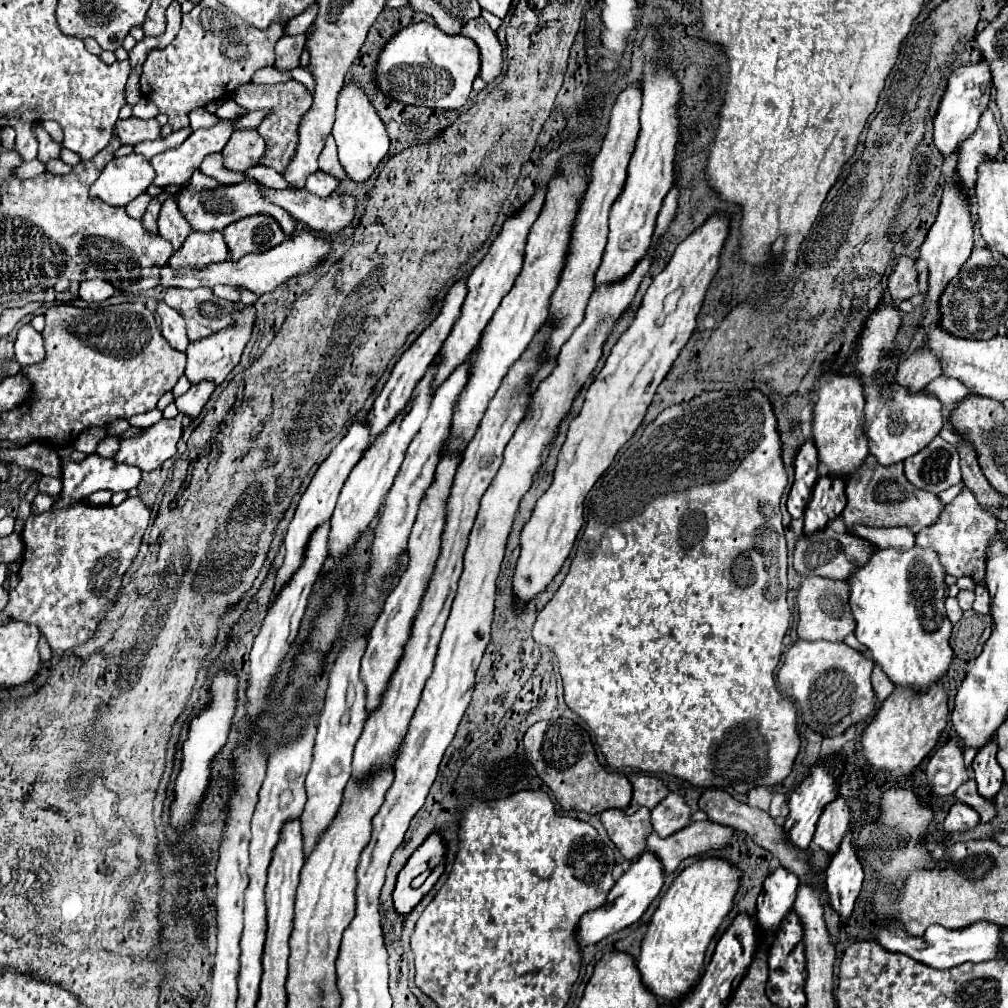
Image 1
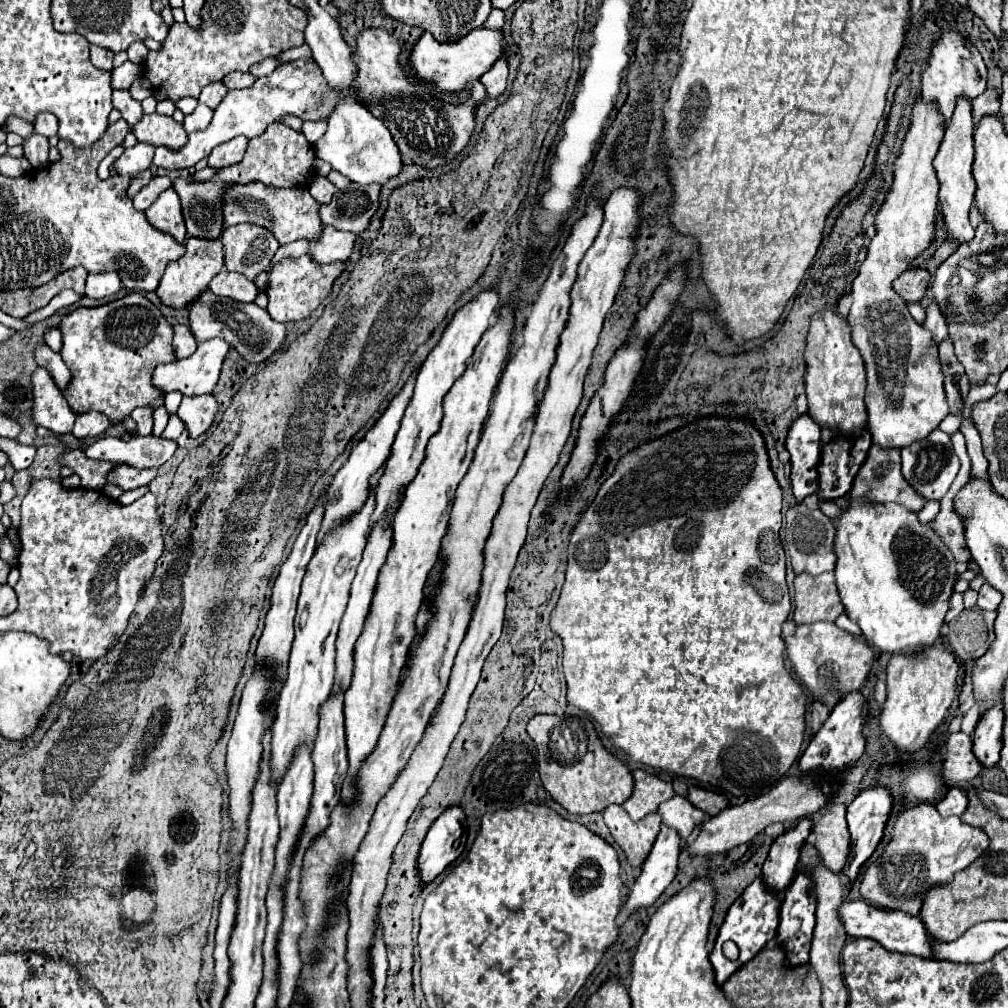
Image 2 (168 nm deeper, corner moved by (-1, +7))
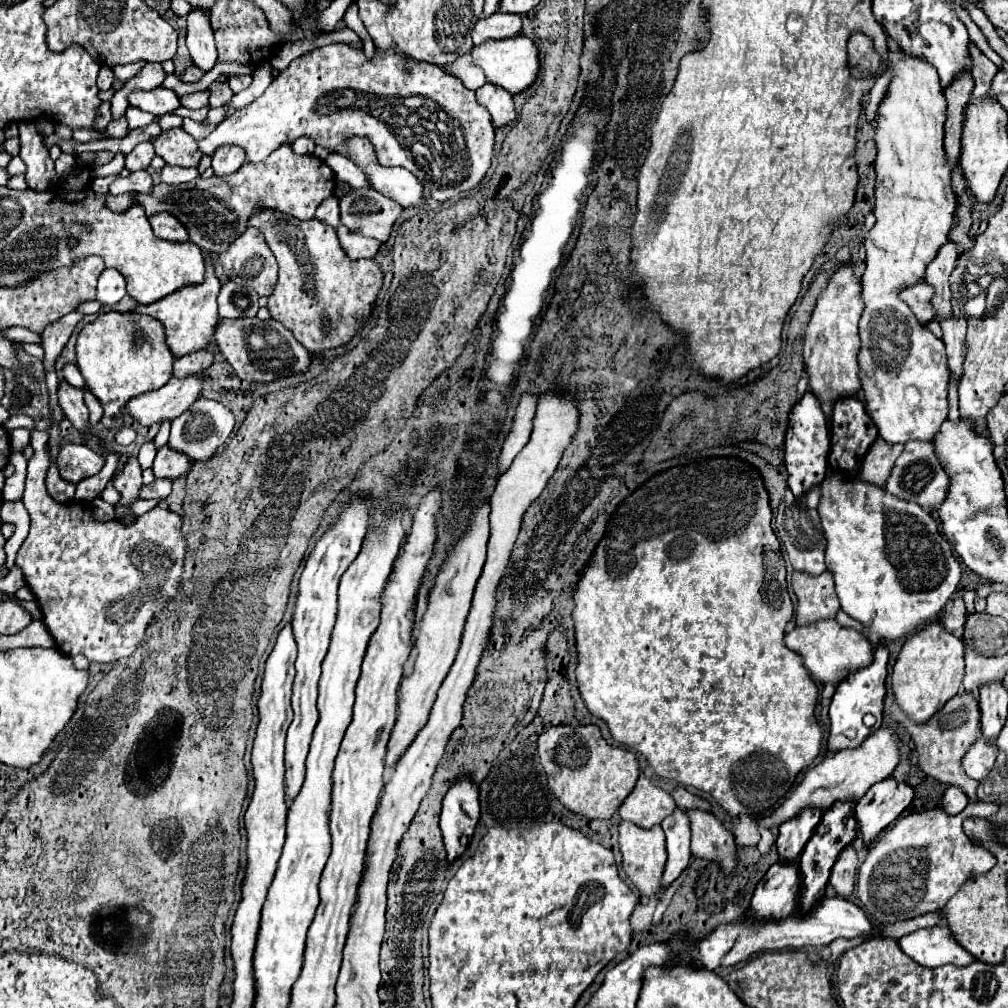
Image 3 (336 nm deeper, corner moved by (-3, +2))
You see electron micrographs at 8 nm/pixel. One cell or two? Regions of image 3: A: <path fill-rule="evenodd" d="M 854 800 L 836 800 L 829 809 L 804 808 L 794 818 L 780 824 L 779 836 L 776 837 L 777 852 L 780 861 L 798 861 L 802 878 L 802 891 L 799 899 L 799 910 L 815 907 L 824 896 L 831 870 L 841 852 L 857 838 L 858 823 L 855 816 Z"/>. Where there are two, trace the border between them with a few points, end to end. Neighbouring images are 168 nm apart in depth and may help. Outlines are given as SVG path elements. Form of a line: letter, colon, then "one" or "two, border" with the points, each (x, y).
A: two, border (823, 811), (818, 824), (797, 859)

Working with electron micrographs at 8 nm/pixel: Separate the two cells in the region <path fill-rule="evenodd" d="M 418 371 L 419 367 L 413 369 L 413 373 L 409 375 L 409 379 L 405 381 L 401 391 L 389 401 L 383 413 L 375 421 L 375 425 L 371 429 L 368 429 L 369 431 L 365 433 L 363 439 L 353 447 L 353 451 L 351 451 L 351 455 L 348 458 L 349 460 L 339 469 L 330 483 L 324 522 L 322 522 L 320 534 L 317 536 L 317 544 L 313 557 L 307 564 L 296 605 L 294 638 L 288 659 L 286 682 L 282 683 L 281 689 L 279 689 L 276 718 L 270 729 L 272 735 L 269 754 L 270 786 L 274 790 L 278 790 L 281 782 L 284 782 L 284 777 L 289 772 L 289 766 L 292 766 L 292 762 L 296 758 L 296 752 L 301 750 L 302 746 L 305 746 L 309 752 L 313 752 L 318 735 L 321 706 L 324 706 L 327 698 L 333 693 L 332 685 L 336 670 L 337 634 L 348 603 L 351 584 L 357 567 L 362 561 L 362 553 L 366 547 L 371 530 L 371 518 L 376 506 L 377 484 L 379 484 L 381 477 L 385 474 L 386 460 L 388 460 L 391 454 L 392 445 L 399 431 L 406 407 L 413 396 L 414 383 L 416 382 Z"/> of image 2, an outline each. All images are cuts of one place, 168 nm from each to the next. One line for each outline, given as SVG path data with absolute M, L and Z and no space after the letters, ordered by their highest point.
M419 367L413 369L413 373L409 375L409 379L405 381L401 391L389 401L383 413L375 421L375 425L371 429L368 429L369 431L365 433L363 439L353 447L353 451L351 451L351 455L348 458L349 460L333 477L328 490L328 504L325 507L324 522L322 522L320 534L317 536L316 546L322 543L324 535L330 527L338 523L340 519L349 517L349 515L356 512L365 503L369 490L370 476L378 470L378 467L386 464L386 460L388 460L391 454L392 445L399 431L406 407L414 393L414 383L416 382L418 371Z
M382 464L382 467L378 467L378 470L370 476L369 490L365 503L356 512L346 517L346 519L340 519L338 523L335 523L335 525L326 531L322 543L316 546L313 557L307 564L296 605L294 638L288 659L286 682L282 683L281 689L279 689L276 718L270 729L272 735L269 754L270 786L274 790L278 790L281 782L284 782L284 777L289 772L289 766L292 766L292 762L296 758L296 752L301 750L302 746L305 746L309 752L313 752L318 735L321 706L324 706L327 698L333 693L332 685L336 670L336 639L340 622L348 603L353 578L355 577L357 567L362 561L362 553L368 541L371 530L371 518L376 506L377 484L379 484L381 477L385 474L385 466L386 464Z

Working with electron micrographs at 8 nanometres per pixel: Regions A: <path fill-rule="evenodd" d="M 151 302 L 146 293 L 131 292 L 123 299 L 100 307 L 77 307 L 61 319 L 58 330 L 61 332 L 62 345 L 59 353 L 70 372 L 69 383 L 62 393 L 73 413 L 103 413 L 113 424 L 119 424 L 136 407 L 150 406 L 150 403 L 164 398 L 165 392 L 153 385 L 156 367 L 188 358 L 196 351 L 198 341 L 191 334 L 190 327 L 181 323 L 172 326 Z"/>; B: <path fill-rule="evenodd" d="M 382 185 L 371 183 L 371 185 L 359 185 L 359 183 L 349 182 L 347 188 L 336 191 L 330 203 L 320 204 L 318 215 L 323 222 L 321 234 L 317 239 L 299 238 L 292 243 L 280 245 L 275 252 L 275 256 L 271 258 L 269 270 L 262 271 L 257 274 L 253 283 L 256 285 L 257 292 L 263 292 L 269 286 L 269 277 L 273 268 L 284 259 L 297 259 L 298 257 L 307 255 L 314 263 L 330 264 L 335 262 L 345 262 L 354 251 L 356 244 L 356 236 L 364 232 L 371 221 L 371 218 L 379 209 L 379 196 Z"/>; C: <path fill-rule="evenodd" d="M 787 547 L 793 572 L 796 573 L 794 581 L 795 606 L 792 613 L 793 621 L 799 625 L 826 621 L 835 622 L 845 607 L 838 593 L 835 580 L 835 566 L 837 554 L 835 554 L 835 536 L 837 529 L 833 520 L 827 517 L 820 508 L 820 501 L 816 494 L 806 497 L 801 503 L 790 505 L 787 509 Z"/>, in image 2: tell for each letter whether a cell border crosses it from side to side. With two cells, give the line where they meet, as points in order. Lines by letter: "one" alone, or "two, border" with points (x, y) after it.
A: two, border (172, 326), (171, 345), (177, 358)
B: two, border (324, 226), (334, 226), (356, 235)
C: two, border (833, 572), (826, 571), (817, 575), (800, 572), (796, 575)

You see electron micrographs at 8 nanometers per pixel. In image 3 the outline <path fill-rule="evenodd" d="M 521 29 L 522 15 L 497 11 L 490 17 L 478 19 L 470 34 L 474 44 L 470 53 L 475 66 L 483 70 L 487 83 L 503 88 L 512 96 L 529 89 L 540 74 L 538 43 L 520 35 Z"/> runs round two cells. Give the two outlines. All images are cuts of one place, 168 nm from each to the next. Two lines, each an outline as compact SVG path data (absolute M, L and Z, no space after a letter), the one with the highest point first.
M497 11L492 16L478 19L471 38L474 46L485 44L489 40L506 40L520 35L522 15Z
M525 35L506 38L506 40L489 40L485 44L474 46L470 51L475 66L483 70L487 83L503 88L512 96L519 94L538 79L540 74L540 50L538 43Z

